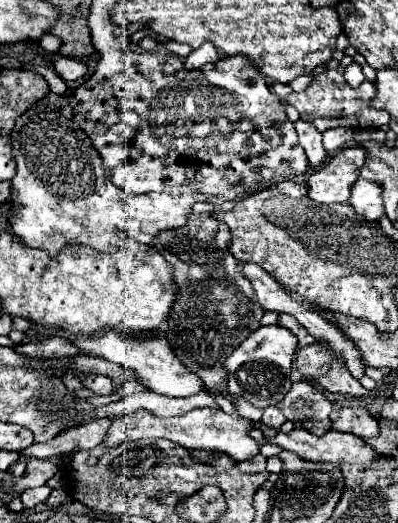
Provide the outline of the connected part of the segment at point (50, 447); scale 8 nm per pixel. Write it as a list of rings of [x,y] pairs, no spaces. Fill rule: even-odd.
[[[112,416],[94,420],[94,424],[86,424],[86,428],[74,428],[70,432],[62,432],[48,442],[42,444],[34,442],[28,448],[22,448],[18,454],[28,458],[54,458],[54,456],[70,456],[78,450],[90,450],[102,442],[102,436],[106,434],[110,420]]]

